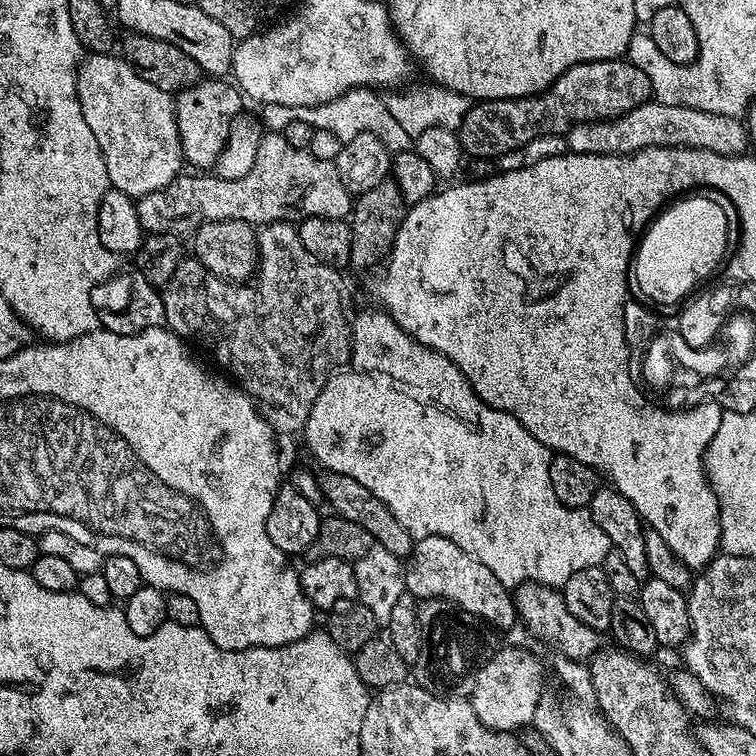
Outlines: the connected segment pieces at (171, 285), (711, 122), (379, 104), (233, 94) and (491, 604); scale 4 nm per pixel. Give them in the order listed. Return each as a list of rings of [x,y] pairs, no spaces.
[[[295,223],[266,224],[262,228],[262,255],[252,279],[247,282],[223,280],[215,276],[213,272],[207,272],[201,266],[199,260],[185,258],[178,266],[178,270],[174,270],[174,278],[170,278],[170,282],[165,284],[162,289],[164,324],[175,332],[177,336],[195,345],[197,349],[199,349],[198,347],[205,348],[225,368],[221,369],[251,396],[256,403],[257,410],[260,412],[260,417],[270,425],[273,432],[277,434],[283,434],[283,432],[300,434],[303,433],[306,422],[310,418],[310,410],[314,406],[318,394],[322,394],[326,382],[337,370],[343,369],[352,358],[354,307],[352,308],[352,292],[348,289],[347,282],[344,281],[344,275],[345,273],[341,269],[326,266],[326,262],[318,262],[318,258],[314,258],[314,254],[310,254],[310,250],[306,250],[306,246],[302,246],[302,238]]]
[[[652,98],[634,110],[613,120],[591,120],[575,124],[566,134],[568,152],[629,156],[643,148],[701,148],[727,156],[739,156],[746,148],[743,123],[735,116],[706,114],[706,110],[690,110],[688,106],[670,106]]]
[[[352,88],[348,92],[343,92],[338,98],[313,108],[307,108],[306,106],[294,106],[291,108],[281,104],[269,104],[266,112],[268,112],[269,120],[267,120],[267,123],[280,130],[288,122],[300,120],[300,122],[308,123],[314,130],[321,128],[338,134],[338,138],[342,142],[350,138],[358,138],[358,134],[369,132],[374,134],[374,138],[381,140],[387,146],[388,151],[393,154],[407,152],[414,144],[414,137],[406,134],[405,130],[402,130],[401,124],[390,114],[385,97],[379,91],[371,88]]]
[[[204,78],[199,84],[183,88],[174,96],[176,102],[176,121],[182,142],[185,161],[193,164],[193,169],[208,170],[218,162],[226,138],[230,138],[230,122],[241,115],[242,93],[235,83],[224,78]]]
[[[427,536],[421,540],[415,541],[412,546],[412,552],[406,557],[404,564],[404,586],[406,592],[421,600],[449,600],[458,605],[462,610],[482,618],[488,623],[489,628],[501,630],[500,628],[512,628],[518,624],[518,613],[516,610],[516,601],[513,593],[498,578],[494,578],[494,570],[482,566],[474,554],[466,554],[462,546],[454,546],[450,538],[438,538],[437,536]]]

